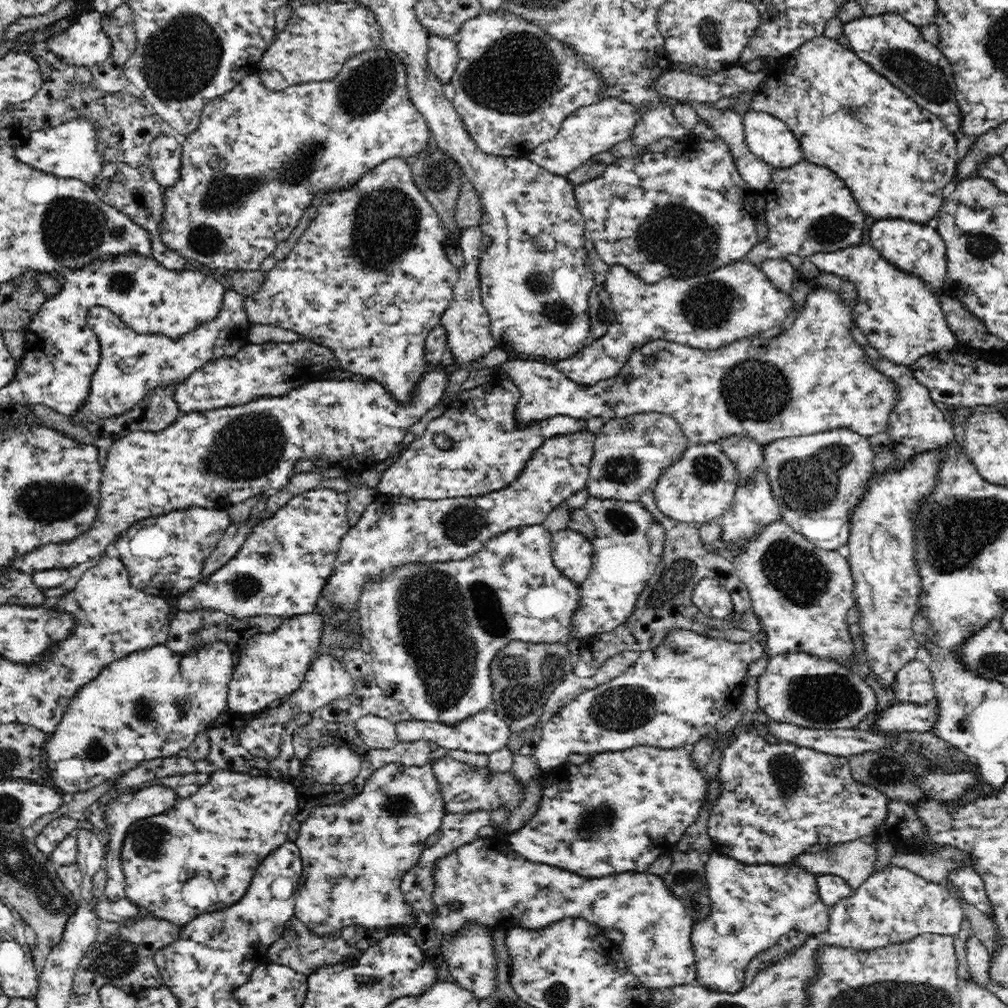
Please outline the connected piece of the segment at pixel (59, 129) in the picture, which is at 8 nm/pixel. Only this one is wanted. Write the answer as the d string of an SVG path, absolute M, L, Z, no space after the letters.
M86 120L33 131L25 142L14 143L7 151L36 170L56 177L76 178L88 184L97 176L103 160L97 152L96 133Z

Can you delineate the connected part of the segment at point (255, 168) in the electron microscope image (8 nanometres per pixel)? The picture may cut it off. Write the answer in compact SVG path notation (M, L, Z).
M374 46L368 50L357 51L350 54L332 78L322 81L306 81L288 86L283 91L268 90L258 75L243 78L235 89L224 96L215 98L204 107L198 129L186 137L183 143L182 178L173 189L164 190L167 203L167 220L163 226L164 243L176 248L180 254L197 260L202 265L211 265L219 270L234 272L258 270L264 258L273 255L278 244L286 240L298 226L300 218L304 216L306 208L312 206L316 192L335 193L351 190L366 174L374 172L378 165L392 159L405 159L418 156L420 152L430 148L432 128L428 125L426 116L412 102L408 92L407 66L404 61L387 47Z

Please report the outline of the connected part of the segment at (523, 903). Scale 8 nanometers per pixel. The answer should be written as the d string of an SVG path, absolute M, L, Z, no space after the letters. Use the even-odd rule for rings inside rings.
M484 837L457 846L448 854L436 858L432 870L432 894L434 926L445 938L455 936L467 923L486 928L541 929L563 918L585 918L606 929L616 928L623 934L619 949L627 969L645 986L676 986L681 983L696 983L697 966L691 944L694 922L688 917L680 897L656 874L625 871L590 878L551 863L534 862L524 858L506 838ZM459 900L463 909L455 913L448 910L446 902Z

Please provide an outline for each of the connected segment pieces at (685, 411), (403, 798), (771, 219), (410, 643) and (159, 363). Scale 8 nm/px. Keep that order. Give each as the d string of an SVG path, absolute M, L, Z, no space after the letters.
M820 289L807 295L807 308L797 315L791 328L771 338L740 338L716 348L693 347L677 342L654 341L638 349L616 376L594 386L584 386L566 378L554 363L513 359L493 370L509 378L522 392L520 419L570 414L576 418L593 416L604 420L636 411L656 411L671 416L691 444L717 443L726 434L751 435L763 446L774 441L818 434L820 431L848 429L869 437L884 431L896 402L892 382L872 368L864 349L848 336L850 313L836 295Z
M394 763L391 766L380 767L375 770L370 778L366 779L362 791L354 794L350 800L338 802L338 804L320 804L312 806L308 810L308 816L301 822L298 836L295 843L299 846L300 854L302 855L304 874L299 879L297 889L295 892L295 917L301 924L306 925L308 930L312 931L316 936L337 936L342 929L352 926L360 926L369 928L383 928L383 927L398 927L405 926L408 922L413 922L413 912L410 905L402 899L400 892L403 878L408 875L408 872L418 866L419 860L423 857L424 850L428 848L426 840L441 827L445 814L445 804L443 796L440 792L440 785L437 781L436 775L433 771L431 763L423 764L422 766L406 766L405 764Z
M806 158L796 166L774 169L770 183L761 194L766 201L769 235L745 260L758 265L766 258L789 254L808 257L817 251L836 251L862 246L866 232L866 214L848 189L847 183L831 168Z
M542 525L518 526L492 537L480 552L468 555L463 559L452 559L444 562L400 562L393 563L386 571L368 574L360 584L361 594L357 600L359 633L368 638L371 646L371 665L380 688L388 695L397 698L406 707L413 718L435 720L436 722L456 722L485 707L492 706L495 690L491 677L492 664L500 650L512 641L522 642L566 642L572 612L577 608L579 590L577 583L556 566L551 551L551 535Z
M226 290L223 311L219 317L178 341L160 335L146 337L136 334L110 309L92 307L87 316L87 323L99 335L103 357L99 368L91 378L90 398L80 413L88 414L91 420L96 420L97 415L128 411L161 382L169 382L174 378L187 378L206 360L216 358L217 355L233 354L234 351L240 350L240 346L250 343L247 337L250 324L244 320L242 298L243 295L239 292Z

